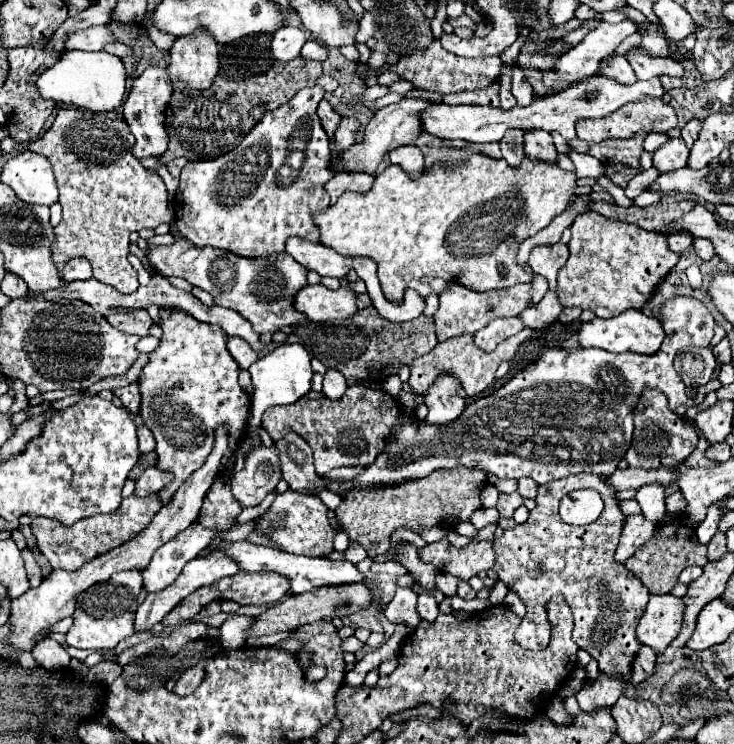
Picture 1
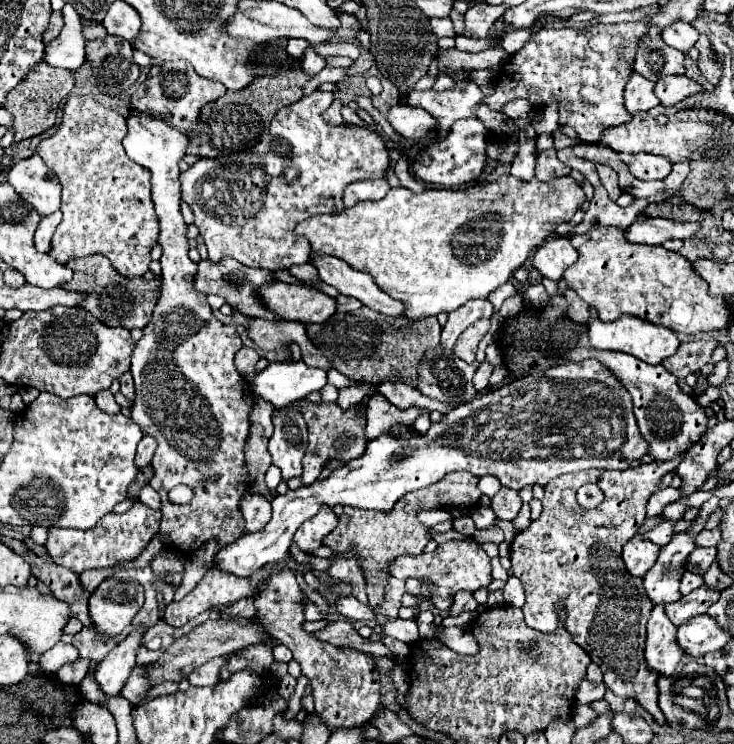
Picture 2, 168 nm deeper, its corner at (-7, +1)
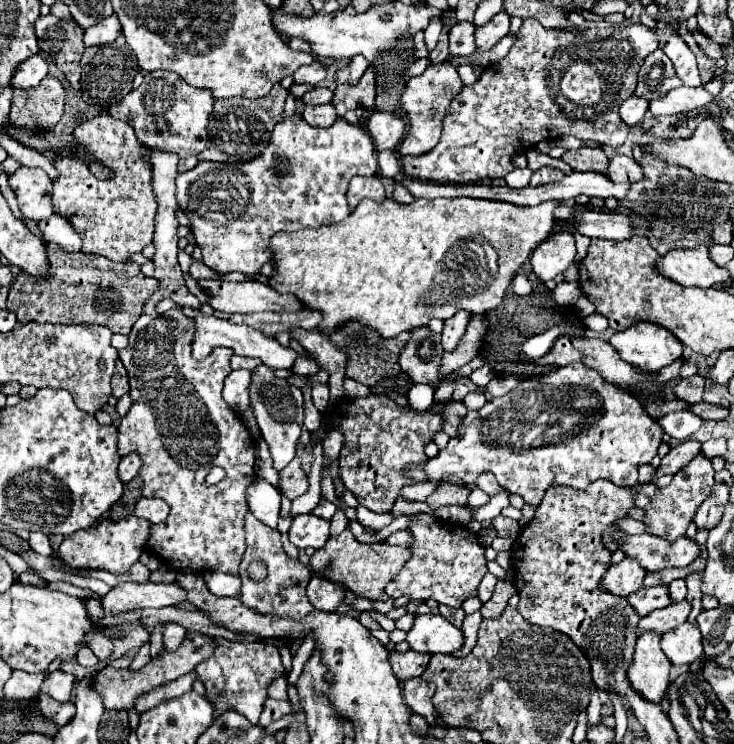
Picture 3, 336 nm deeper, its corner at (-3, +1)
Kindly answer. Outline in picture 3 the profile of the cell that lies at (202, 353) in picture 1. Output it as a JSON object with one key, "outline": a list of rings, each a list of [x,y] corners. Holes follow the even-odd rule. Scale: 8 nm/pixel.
{"outline":[[[144,147],[150,167],[152,167],[152,191],[158,201],[156,211],[156,231],[154,231],[154,277],[160,281],[158,291],[146,301],[142,317],[134,323],[128,339],[128,347],[120,351],[120,361],[124,363],[130,379],[130,397],[132,407],[122,417],[122,423],[118,427],[120,439],[118,449],[122,455],[128,455],[132,451],[138,451],[142,457],[142,469],[140,477],[144,481],[144,497],[160,497],[170,505],[170,515],[166,521],[152,525],[152,535],[148,541],[148,549],[170,563],[172,569],[190,569],[194,573],[206,573],[206,571],[222,571],[228,575],[238,575],[238,567],[244,555],[244,515],[248,513],[246,503],[246,489],[256,479],[256,451],[252,445],[252,437],[244,425],[244,421],[236,415],[236,411],[222,399],[224,389],[224,377],[232,371],[230,357],[234,355],[226,347],[214,349],[208,357],[196,361],[192,357],[192,343],[196,333],[194,319],[186,317],[182,313],[182,307],[200,309],[200,301],[196,295],[192,295],[184,283],[182,269],[178,263],[178,201],[176,201],[176,185],[174,179],[178,175],[176,167],[180,157],[170,151],[150,149]],[[162,299],[172,299],[178,309],[168,311],[166,315],[158,315],[156,305]],[[218,465],[226,471],[226,477],[220,481],[220,485],[204,485],[204,479],[208,471]]]}

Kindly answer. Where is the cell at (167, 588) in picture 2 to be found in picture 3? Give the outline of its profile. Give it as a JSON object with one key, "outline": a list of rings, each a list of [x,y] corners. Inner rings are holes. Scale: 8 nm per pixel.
{"outline":[[[148,641],[143,647],[140,648],[133,662],[129,666],[130,669],[138,670],[144,667],[148,661],[150,661],[150,641]]]}

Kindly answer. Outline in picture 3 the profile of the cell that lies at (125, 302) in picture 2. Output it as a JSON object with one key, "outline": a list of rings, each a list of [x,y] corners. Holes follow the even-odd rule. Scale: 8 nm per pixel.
{"outline":[[[48,243],[48,259],[48,279],[36,281],[28,273],[20,273],[10,287],[6,307],[18,315],[20,323],[90,323],[104,325],[112,333],[128,335],[142,315],[144,303],[158,289],[158,281],[142,275],[138,263],[114,263],[102,255],[66,253],[56,243]]]}

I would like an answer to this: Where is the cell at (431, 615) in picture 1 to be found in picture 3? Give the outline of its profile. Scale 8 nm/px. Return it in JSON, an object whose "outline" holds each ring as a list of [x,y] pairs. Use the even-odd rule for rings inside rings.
{"outline":[[[416,615],[406,641],[418,653],[456,653],[464,647],[464,631],[442,615]]]}

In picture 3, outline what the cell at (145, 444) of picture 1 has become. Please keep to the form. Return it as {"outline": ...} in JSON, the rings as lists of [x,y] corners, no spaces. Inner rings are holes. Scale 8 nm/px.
{"outline":[[[134,451],[134,453],[130,453],[128,457],[122,457],[120,467],[118,467],[120,481],[122,481],[122,483],[128,483],[130,479],[134,479],[134,477],[138,475],[140,467],[142,467],[142,459],[140,459],[140,455],[138,455],[136,451]]]}

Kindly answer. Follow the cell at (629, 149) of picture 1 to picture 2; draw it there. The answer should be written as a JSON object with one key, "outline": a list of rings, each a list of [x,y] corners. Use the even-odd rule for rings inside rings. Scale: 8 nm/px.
{"outline":[[[576,145],[572,151],[574,151],[574,155],[588,159],[592,163],[604,163],[604,165],[612,167],[618,173],[622,187],[626,187],[634,181],[634,177],[628,173],[628,167],[618,159],[618,153],[606,145]]]}

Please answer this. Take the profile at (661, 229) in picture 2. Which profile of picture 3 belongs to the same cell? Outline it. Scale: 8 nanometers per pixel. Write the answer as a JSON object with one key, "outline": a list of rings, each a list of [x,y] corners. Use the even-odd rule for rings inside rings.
{"outline":[[[586,211],[574,217],[574,225],[576,225],[576,231],[586,237],[612,239],[612,241],[626,241],[634,237],[634,223],[630,215],[624,215],[624,213]]]}

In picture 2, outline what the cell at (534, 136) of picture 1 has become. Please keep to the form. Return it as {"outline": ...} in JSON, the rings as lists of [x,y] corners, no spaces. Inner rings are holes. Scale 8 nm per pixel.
{"outline":[[[556,149],[538,153],[538,159],[536,159],[536,179],[538,181],[552,181],[554,177],[566,177],[570,175],[570,171],[572,171],[570,167],[558,161]]]}

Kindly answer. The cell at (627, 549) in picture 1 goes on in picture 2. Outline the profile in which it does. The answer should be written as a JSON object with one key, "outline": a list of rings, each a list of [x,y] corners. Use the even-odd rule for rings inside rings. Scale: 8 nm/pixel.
{"outline":[[[636,535],[630,543],[624,545],[622,561],[634,577],[642,579],[652,569],[654,561],[658,557],[658,551],[660,551],[658,545],[654,545],[650,541],[644,541],[642,535]]]}

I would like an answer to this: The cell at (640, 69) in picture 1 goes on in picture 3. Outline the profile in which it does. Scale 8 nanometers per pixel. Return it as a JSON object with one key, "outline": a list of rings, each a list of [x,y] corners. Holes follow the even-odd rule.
{"outline":[[[678,87],[668,91],[662,99],[650,101],[650,113],[654,117],[660,115],[674,115],[674,113],[688,113],[694,109],[704,109],[714,97],[704,87]]]}

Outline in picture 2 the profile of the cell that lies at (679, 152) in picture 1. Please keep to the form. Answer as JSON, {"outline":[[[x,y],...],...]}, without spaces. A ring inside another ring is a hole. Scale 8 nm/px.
{"outline":[[[648,153],[634,155],[626,165],[628,165],[628,171],[636,179],[654,179],[656,181],[656,179],[664,179],[672,171],[672,163],[666,157],[648,155]]]}

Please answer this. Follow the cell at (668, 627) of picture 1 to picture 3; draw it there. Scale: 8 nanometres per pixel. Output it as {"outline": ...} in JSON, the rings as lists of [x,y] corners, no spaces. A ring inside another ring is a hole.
{"outline":[[[642,633],[636,641],[634,663],[628,669],[632,687],[652,703],[662,701],[670,683],[668,673],[672,667],[672,663],[660,649],[660,639],[662,635],[658,633]]]}

